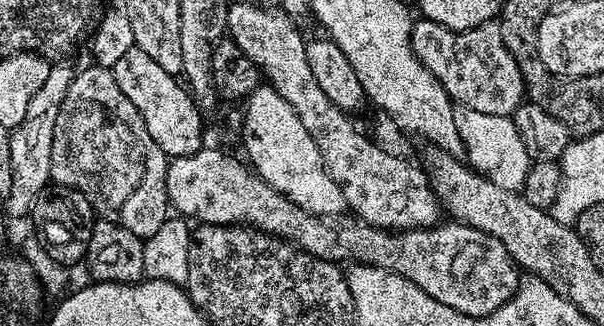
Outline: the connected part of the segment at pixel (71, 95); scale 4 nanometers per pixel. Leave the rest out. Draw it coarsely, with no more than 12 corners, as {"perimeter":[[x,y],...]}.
{"perimeter":[[109,68],[73,74],[51,182],[145,240],[169,156]]}

